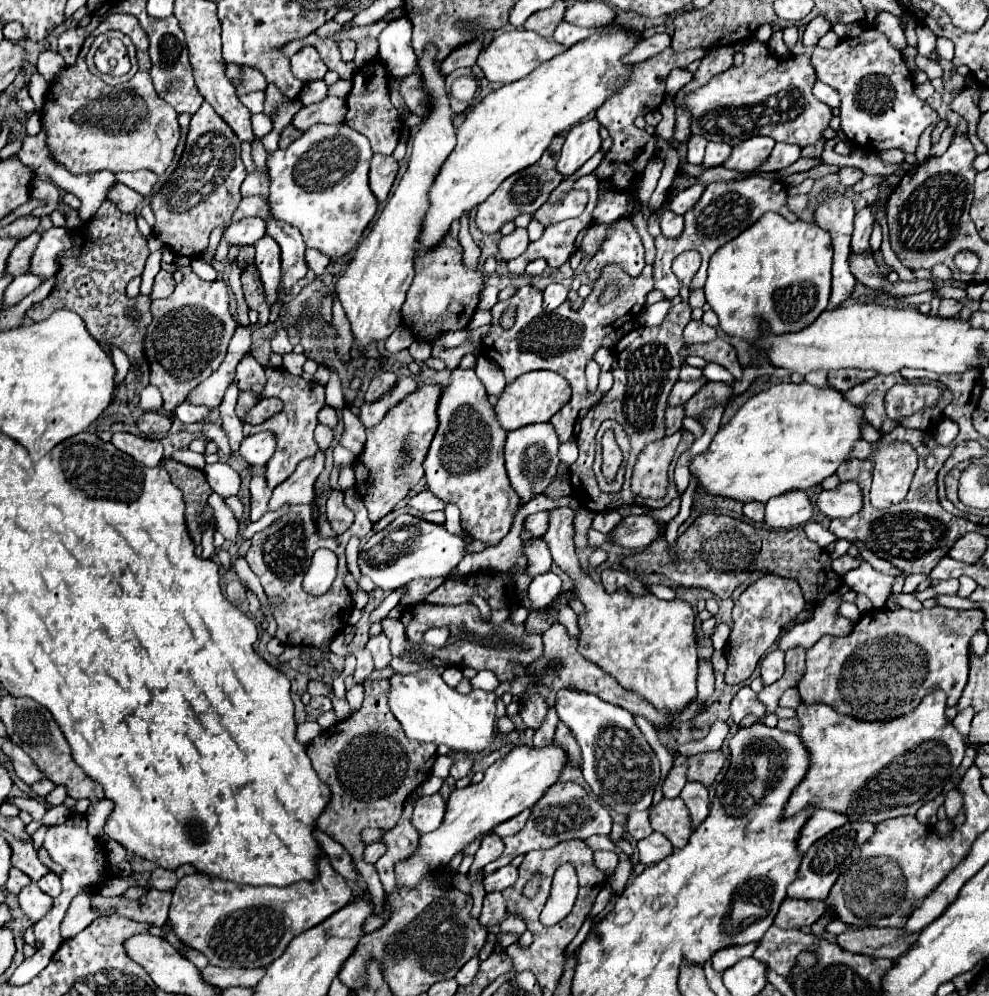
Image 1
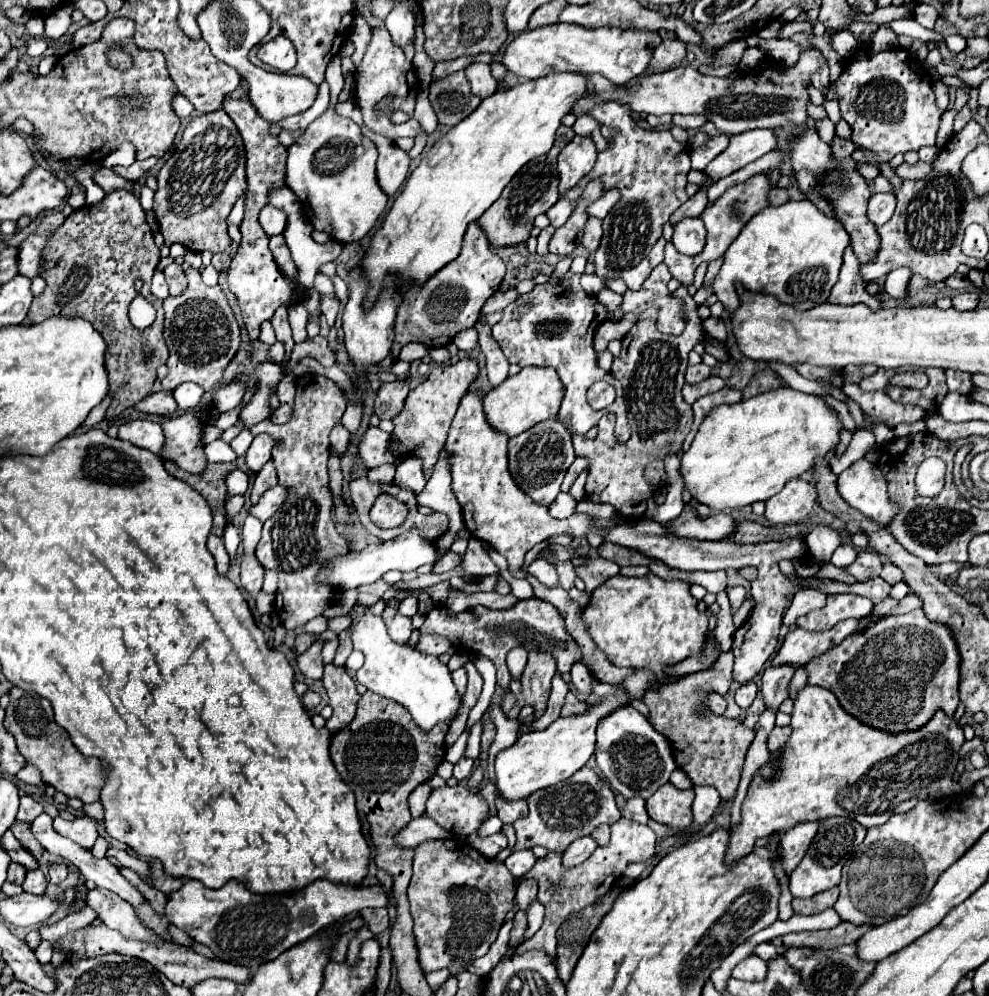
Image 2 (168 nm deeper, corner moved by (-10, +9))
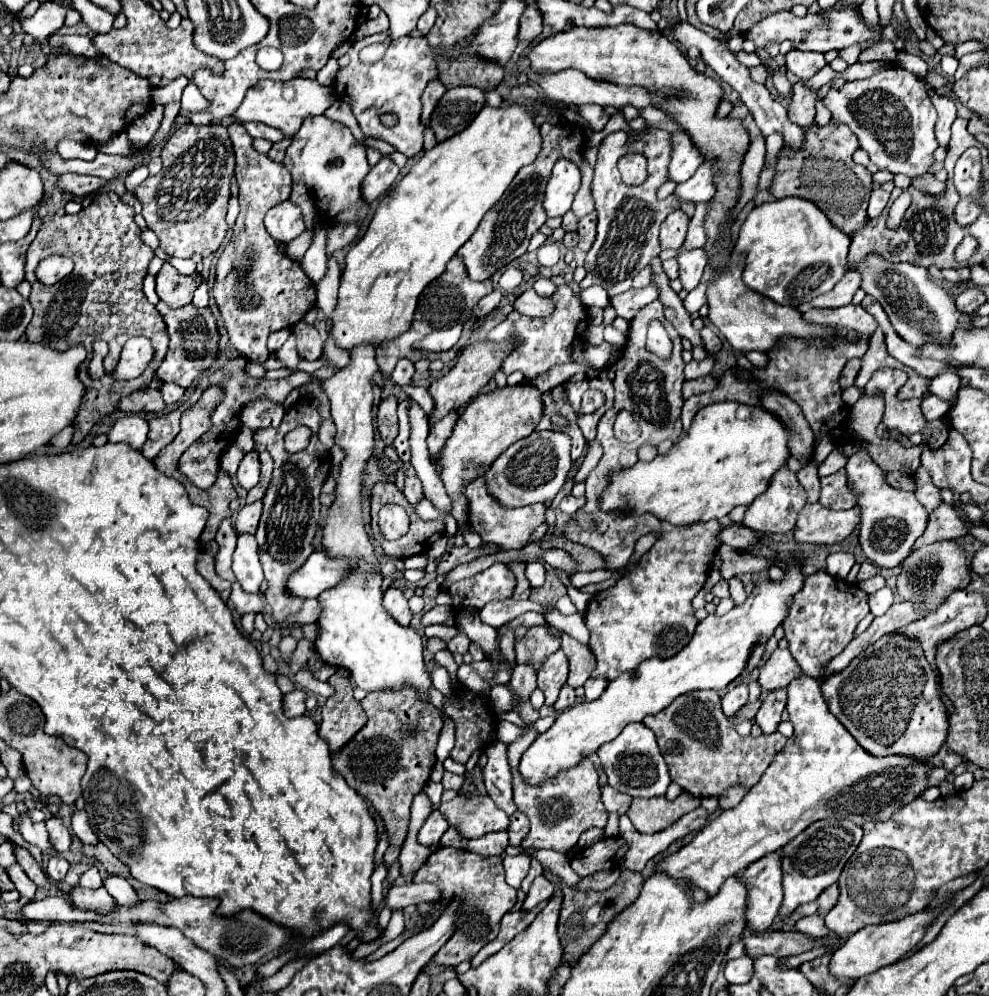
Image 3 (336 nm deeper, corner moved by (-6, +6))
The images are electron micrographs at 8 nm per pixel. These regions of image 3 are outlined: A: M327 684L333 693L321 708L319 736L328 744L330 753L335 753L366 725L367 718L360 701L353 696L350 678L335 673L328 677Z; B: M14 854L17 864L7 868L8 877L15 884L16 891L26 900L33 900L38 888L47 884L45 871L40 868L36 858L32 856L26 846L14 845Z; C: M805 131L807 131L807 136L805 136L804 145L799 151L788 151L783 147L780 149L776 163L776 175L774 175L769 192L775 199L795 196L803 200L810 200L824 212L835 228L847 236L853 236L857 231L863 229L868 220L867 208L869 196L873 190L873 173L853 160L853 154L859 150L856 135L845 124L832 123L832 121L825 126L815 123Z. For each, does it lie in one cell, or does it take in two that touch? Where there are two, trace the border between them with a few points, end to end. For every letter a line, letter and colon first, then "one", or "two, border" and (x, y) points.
A: one
B: two, border (18, 863), (27, 876), (37, 888)
C: one

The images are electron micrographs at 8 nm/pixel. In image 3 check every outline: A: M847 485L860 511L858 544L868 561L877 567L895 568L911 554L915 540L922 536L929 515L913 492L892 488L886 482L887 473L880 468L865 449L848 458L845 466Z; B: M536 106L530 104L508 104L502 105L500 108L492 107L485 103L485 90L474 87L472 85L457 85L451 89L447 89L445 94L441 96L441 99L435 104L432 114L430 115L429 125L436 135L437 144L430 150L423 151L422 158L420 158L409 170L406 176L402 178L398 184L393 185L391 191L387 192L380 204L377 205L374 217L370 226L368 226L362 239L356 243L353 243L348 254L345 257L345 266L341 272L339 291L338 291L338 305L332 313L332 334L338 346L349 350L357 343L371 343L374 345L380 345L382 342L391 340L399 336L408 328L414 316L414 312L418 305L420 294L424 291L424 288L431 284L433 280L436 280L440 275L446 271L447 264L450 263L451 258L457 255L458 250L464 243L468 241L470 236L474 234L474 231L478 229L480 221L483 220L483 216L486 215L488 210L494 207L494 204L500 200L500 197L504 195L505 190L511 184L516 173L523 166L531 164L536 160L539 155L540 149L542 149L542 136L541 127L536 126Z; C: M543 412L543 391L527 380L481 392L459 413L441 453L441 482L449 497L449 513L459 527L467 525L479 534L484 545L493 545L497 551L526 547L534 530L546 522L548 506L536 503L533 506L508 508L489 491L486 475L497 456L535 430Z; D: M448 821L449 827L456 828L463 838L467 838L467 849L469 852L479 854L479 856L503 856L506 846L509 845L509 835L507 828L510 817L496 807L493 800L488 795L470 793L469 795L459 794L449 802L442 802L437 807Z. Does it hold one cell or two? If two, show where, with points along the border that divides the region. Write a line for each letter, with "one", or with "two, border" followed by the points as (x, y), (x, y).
A: one
B: two, border (484, 102), (470, 123), (460, 131), (437, 142)
C: two, border (485, 474), (478, 475), (463, 486), (462, 493), (466, 503), (467, 524)
D: two, border (506, 830), (492, 831), (467, 840)

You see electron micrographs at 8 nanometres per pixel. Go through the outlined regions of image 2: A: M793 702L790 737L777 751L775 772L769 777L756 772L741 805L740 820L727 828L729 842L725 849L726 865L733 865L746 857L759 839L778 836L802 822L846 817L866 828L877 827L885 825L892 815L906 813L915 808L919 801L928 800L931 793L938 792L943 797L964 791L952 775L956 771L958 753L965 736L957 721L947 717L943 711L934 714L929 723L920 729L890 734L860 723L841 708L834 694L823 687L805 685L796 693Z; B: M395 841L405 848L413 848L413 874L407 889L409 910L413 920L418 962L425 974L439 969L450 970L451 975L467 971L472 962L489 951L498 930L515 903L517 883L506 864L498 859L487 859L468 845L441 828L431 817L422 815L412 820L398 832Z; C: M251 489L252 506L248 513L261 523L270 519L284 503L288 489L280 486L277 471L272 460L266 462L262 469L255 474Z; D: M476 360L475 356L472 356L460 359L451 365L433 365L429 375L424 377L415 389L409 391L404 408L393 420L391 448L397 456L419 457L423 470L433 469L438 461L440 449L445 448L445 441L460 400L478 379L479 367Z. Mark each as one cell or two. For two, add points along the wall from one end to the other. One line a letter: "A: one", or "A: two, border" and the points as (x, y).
A: one
B: two, border (452, 836), (444, 839), (425, 840), (413, 848)
C: two, border (278, 484), (268, 488), (253, 504)
D: one

